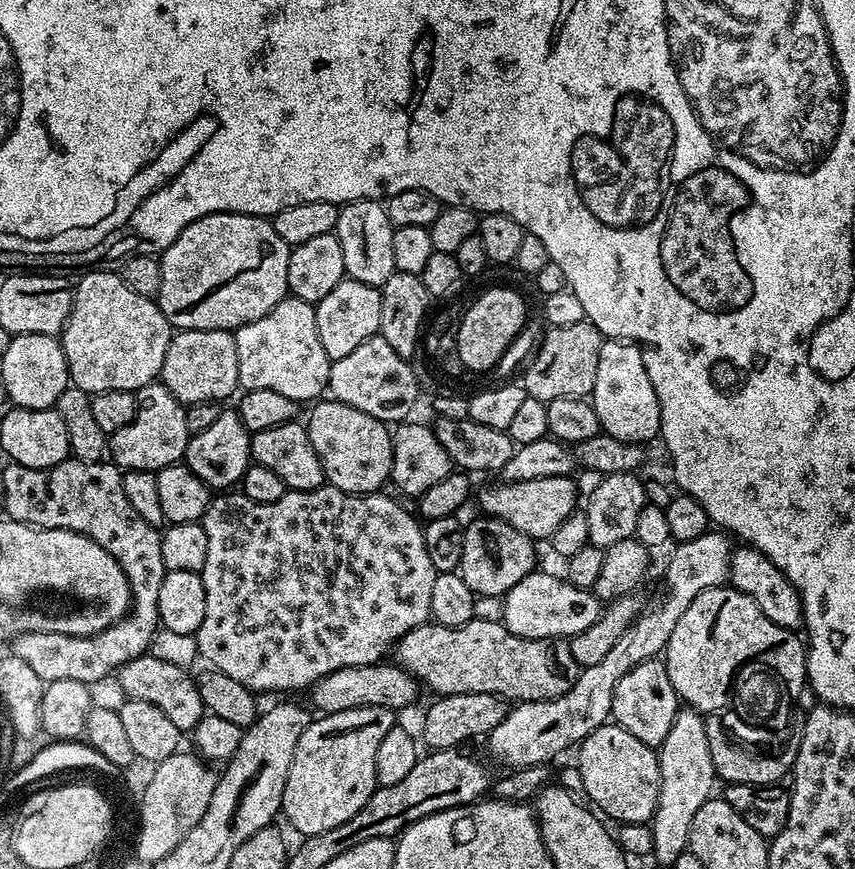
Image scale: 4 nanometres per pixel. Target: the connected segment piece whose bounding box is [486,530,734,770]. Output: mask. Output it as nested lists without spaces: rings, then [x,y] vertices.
[[[709,530],[693,540],[681,540],[675,547],[664,568],[664,597],[649,612],[648,609],[641,611],[622,638],[610,646],[606,658],[602,658],[598,666],[583,669],[574,686],[558,698],[525,700],[509,707],[508,716],[488,733],[486,743],[489,750],[502,763],[509,764],[509,769],[548,764],[559,752],[567,748],[575,749],[581,740],[598,730],[598,726],[609,723],[614,686],[618,686],[618,682],[626,678],[634,666],[655,660],[663,653],[670,642],[670,634],[674,634],[674,626],[678,626],[678,618],[686,614],[686,606],[690,606],[702,590],[719,588],[727,581],[734,544],[723,531]]]

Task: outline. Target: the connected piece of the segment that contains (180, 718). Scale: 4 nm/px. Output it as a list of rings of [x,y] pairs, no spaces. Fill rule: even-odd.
[[[145,654],[123,664],[114,673],[115,680],[127,699],[150,702],[151,705],[158,706],[158,710],[162,710],[162,714],[166,714],[166,718],[170,718],[170,722],[174,722],[174,726],[178,726],[181,733],[191,733],[206,715],[202,694],[196,685],[197,677],[192,676],[188,668]]]

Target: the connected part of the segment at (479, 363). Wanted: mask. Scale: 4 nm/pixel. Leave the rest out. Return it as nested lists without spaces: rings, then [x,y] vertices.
[[[492,288],[484,292],[472,305],[463,309],[458,330],[458,354],[465,369],[471,372],[488,372],[508,352],[516,335],[524,328],[528,312],[524,300],[512,288]]]

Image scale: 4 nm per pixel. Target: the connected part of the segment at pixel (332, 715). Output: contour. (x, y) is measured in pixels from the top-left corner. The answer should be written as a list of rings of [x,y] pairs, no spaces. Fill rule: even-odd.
[[[382,706],[329,712],[313,719],[298,738],[280,807],[283,819],[288,819],[301,837],[334,830],[334,826],[342,826],[366,806],[378,787],[374,758],[382,737],[394,726],[392,716],[393,709]]]

